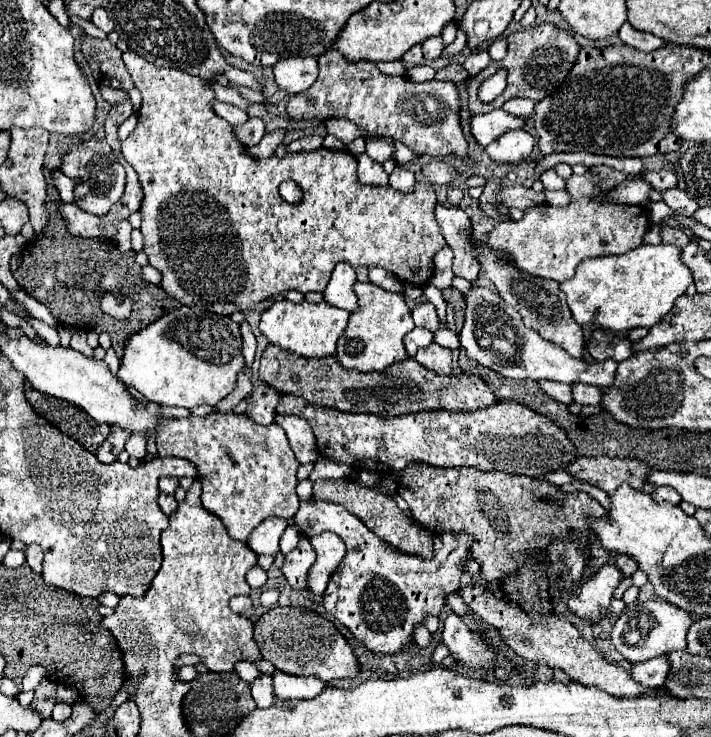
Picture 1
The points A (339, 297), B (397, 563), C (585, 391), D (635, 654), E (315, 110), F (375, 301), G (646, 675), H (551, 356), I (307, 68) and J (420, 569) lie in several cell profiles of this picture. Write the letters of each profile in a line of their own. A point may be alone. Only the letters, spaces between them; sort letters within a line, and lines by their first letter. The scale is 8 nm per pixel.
A
B J
C
D
E
F
G
H
I

